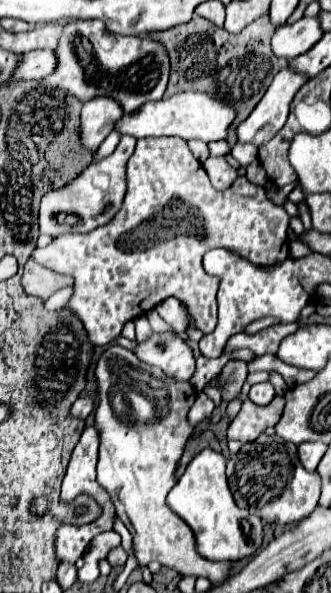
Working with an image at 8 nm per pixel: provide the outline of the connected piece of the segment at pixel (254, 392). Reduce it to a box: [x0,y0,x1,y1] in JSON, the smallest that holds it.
[249,381,275,405]

